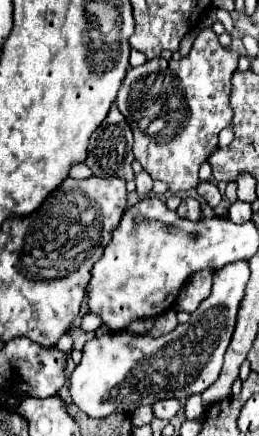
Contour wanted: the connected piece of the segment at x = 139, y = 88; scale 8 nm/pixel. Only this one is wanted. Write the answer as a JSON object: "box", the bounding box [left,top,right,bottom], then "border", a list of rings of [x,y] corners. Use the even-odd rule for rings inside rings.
{"box":[115,29,239,193],"border":[[[203,29],[197,35],[193,49],[187,57],[179,61],[155,57],[141,67],[127,69],[123,87],[119,89],[115,103],[133,131],[135,159],[153,179],[165,181],[173,193],[187,191],[199,185],[199,165],[217,149],[219,131],[231,125],[233,111],[229,95],[231,95],[231,75],[237,69],[237,59],[239,55],[233,49],[225,49],[211,29]]]}

